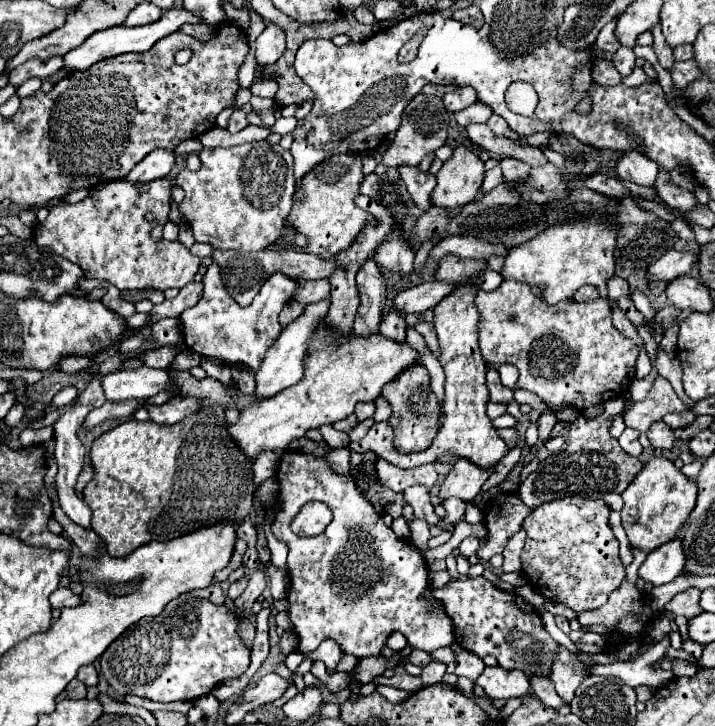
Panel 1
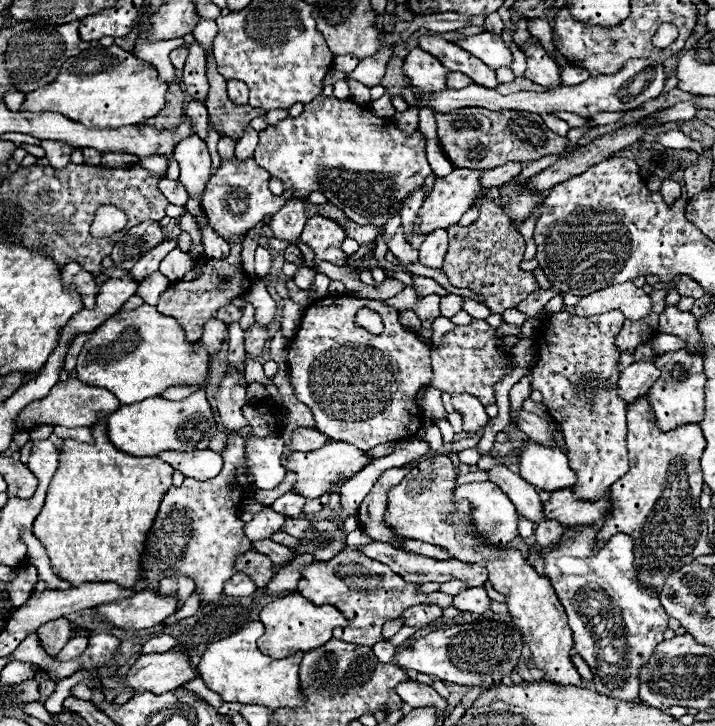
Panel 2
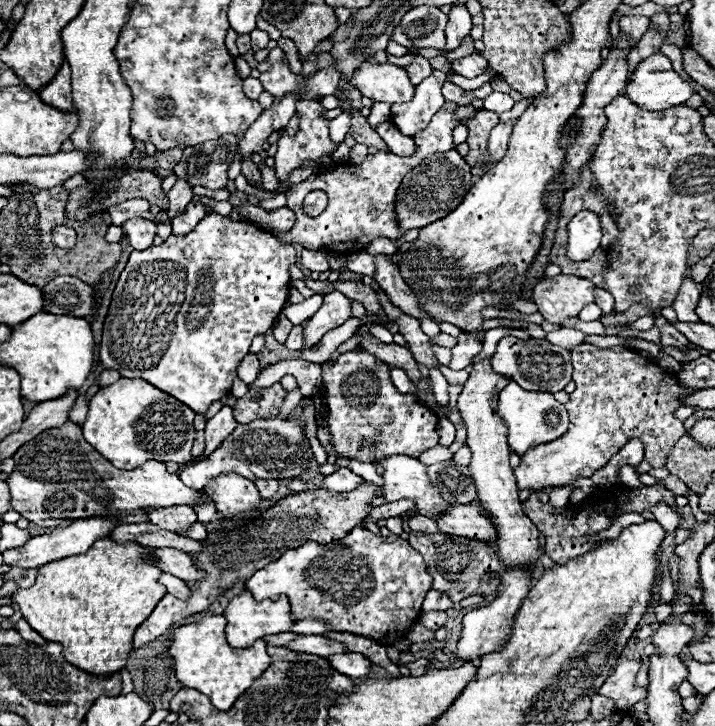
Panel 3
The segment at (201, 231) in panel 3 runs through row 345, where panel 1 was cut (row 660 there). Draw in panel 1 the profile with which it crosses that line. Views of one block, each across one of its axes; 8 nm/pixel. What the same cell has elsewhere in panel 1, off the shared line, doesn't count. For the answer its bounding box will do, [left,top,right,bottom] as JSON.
[100,594,250,702]

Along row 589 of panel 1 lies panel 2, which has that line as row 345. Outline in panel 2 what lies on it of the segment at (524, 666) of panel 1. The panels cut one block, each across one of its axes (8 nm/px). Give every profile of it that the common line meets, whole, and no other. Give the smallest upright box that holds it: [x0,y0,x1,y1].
[428,320,510,404]

